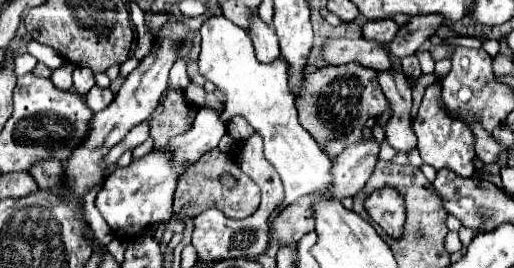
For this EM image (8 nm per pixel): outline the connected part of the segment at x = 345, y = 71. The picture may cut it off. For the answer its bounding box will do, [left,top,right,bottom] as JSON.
[297,64,389,158]

